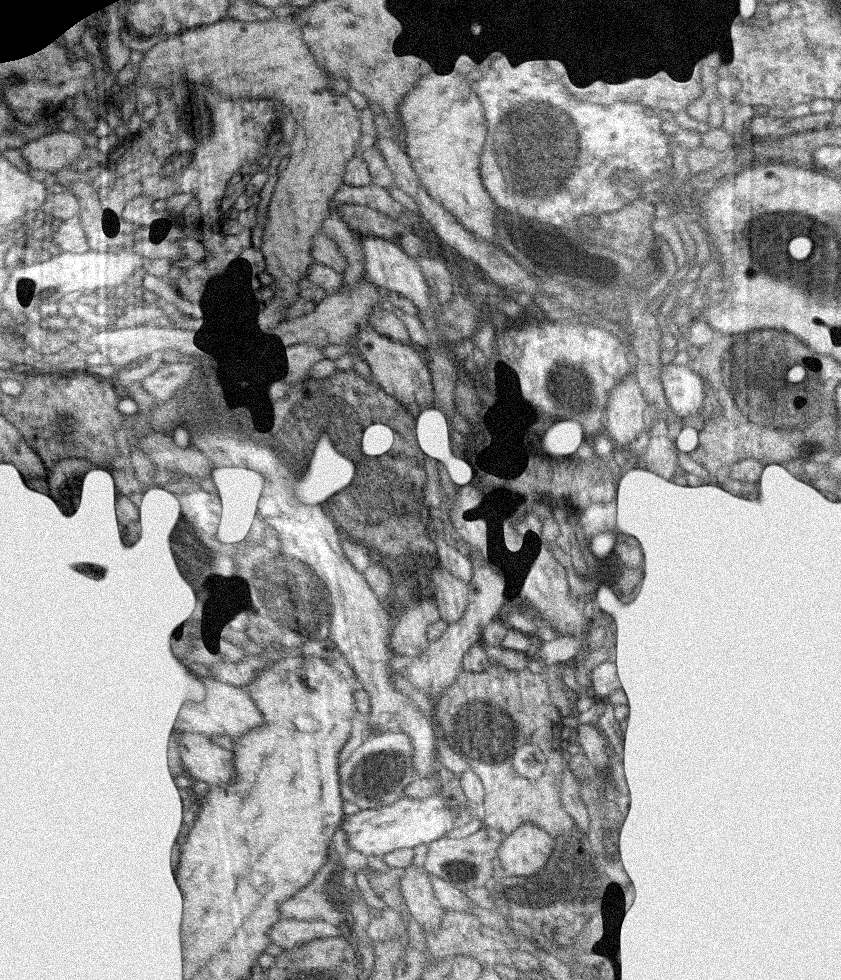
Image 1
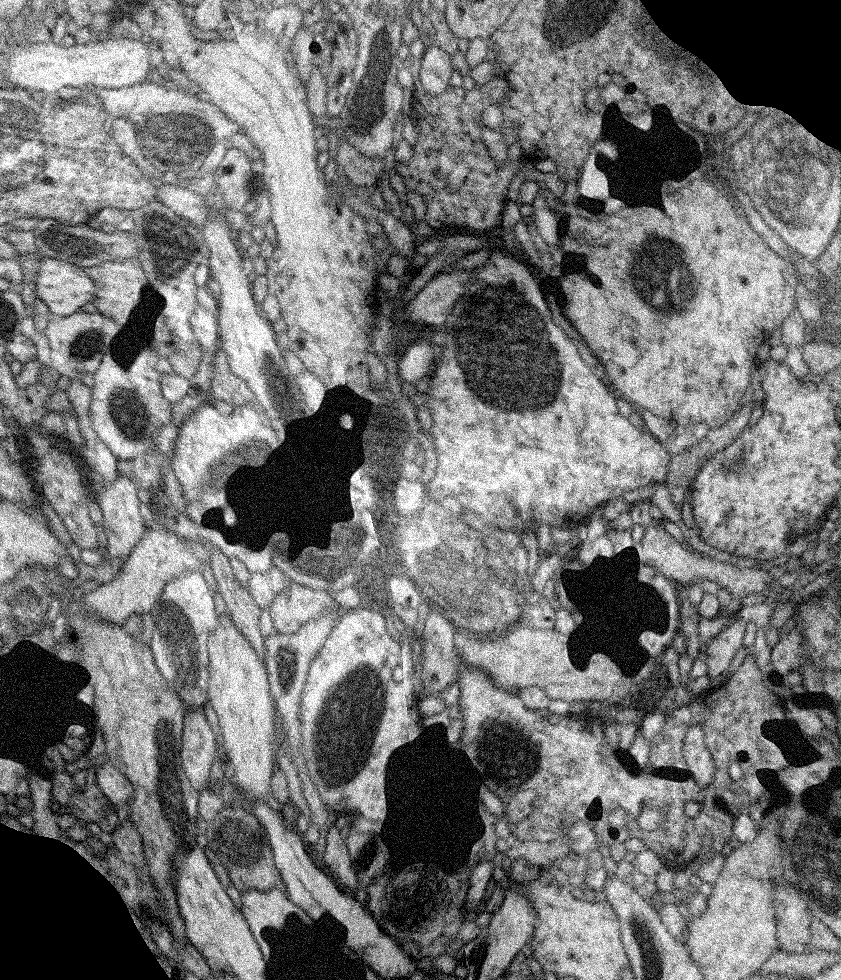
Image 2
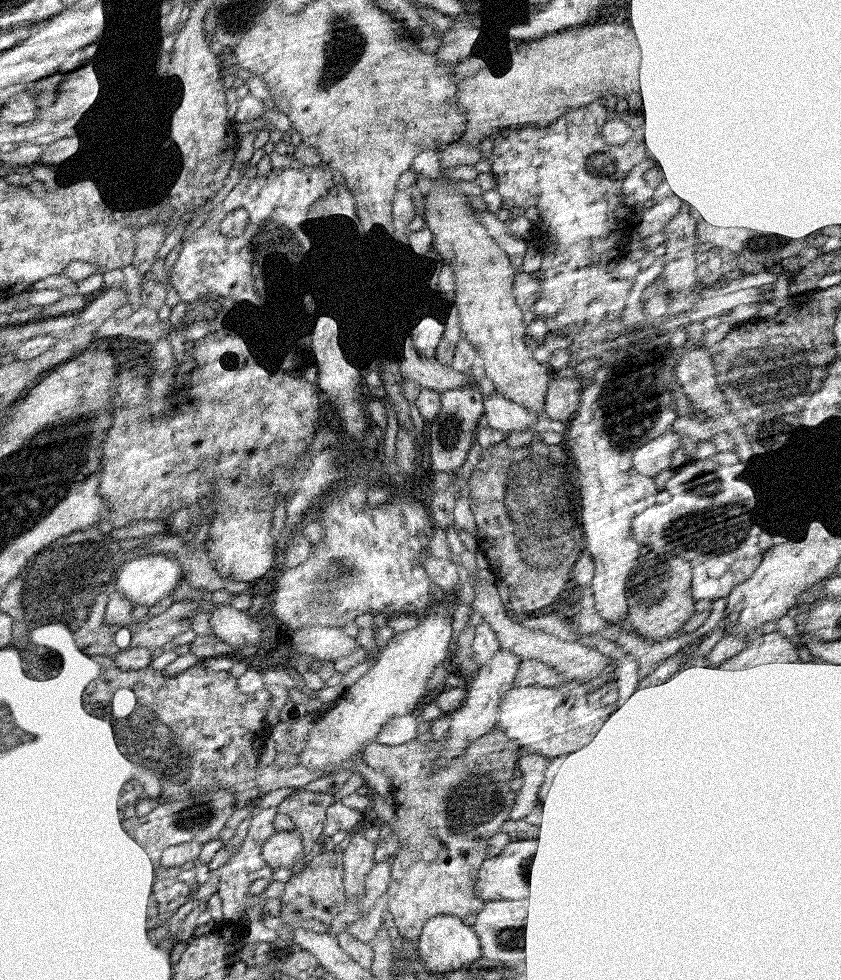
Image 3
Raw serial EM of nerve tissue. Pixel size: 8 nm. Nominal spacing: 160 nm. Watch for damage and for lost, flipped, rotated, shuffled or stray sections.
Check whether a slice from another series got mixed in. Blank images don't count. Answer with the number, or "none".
none

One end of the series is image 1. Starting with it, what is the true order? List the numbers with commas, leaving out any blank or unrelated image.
1, 3, 2

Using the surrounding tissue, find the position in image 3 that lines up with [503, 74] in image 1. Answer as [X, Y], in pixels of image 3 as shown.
[278, 174]

